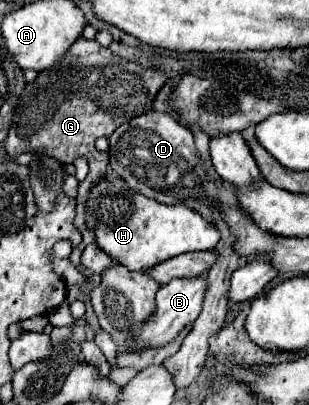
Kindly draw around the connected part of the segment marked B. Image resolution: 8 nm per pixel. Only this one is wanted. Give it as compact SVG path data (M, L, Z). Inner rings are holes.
M176 278L176 280L160 286L160 290L156 294L156 308L152 312L152 318L148 318L148 322L142 326L138 336L128 340L132 350L162 348L168 342L172 342L182 332L184 326L192 324L198 318L202 300L204 300L204 292L206 292L206 278Z

